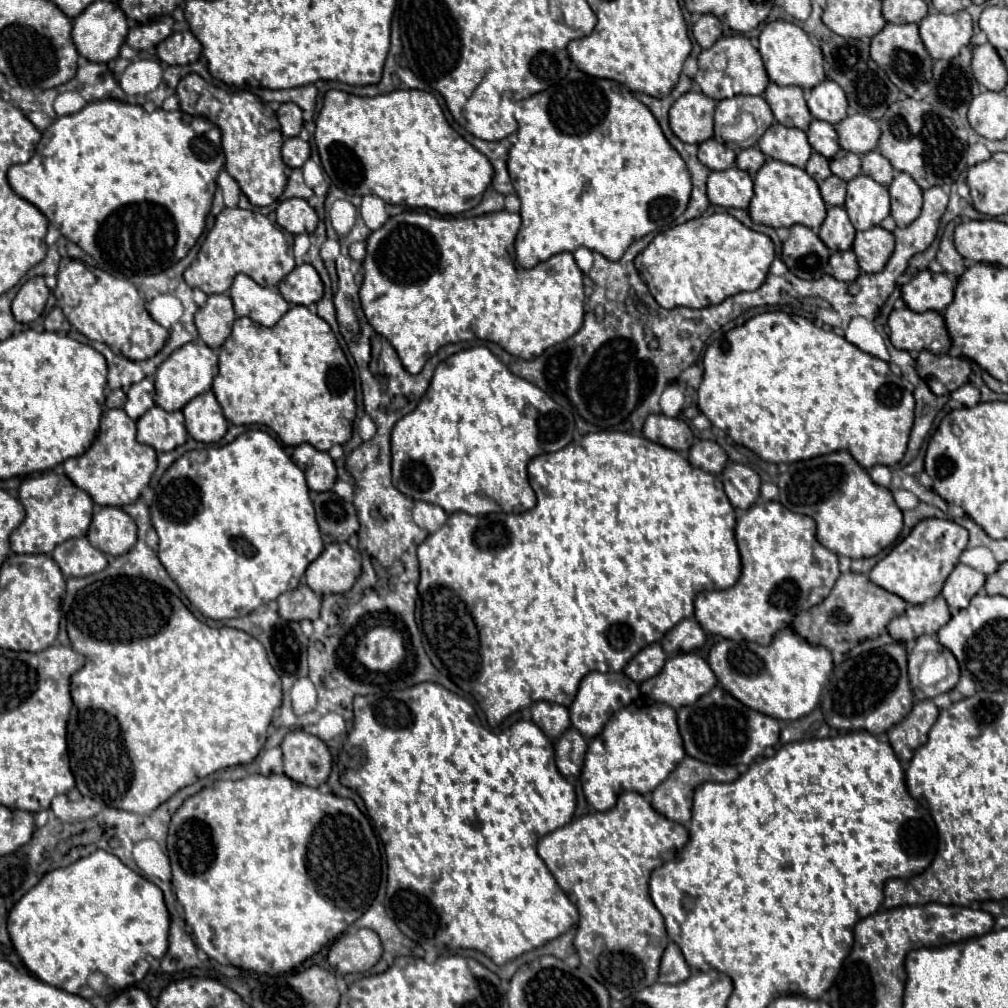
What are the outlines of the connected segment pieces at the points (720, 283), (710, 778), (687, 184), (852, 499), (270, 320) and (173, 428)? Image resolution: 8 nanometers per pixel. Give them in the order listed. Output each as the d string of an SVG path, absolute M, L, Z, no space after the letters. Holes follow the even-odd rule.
M716 212L656 234L634 264L662 308L706 308L738 292L760 288L772 260L774 244L766 234L746 228L728 212Z
M686 756L678 768L652 792L652 806L666 816L668 820L676 820L682 826L688 826L690 818L692 818L692 798L694 798L694 790L702 784L702 782L734 782L738 778L738 770L734 766L712 766L700 760L694 760L690 756Z
M572 66L568 76L560 84L556 84L556 86L544 90L544 92L538 92L534 96L526 98L526 100L516 102L514 116L518 120L518 142L510 148L508 172L510 172L510 178L512 178L514 190L520 198L520 202L522 202L522 208L520 208L522 226L520 226L520 232L518 232L516 242L514 242L516 260L518 260L520 266L534 268L534 266L538 266L540 262L546 262L550 256L554 256L558 252L574 252L580 246L584 246L592 252L600 252L608 260L620 260L622 254L626 252L626 248L634 240L640 240L642 236L646 236L650 232L670 228L676 222L676 218L680 218L684 214L684 210L688 206L688 200L690 200L690 192L692 192L690 172L688 172L682 156L676 152L676 148L662 134L660 124L654 118L654 114L640 100L636 100L628 90L624 90L622 84L618 84L614 80L588 76L588 74L580 72L576 66Z
M832 452L826 456L816 456L812 460L802 460L802 462L794 462L788 466L788 470L784 474L778 476L778 488L780 488L780 504L786 506L792 512L798 514L806 514L810 518L816 520L818 524L818 532L816 538L822 546L826 546L828 550L840 554L840 556L848 556L848 558L870 558L880 554L884 548L888 548L890 544L896 542L896 538L902 532L902 512L896 506L892 492L884 486L878 486L872 482L870 474L866 468L862 468L852 456L850 452ZM824 486L832 488L830 492L822 490Z
M238 274L230 288L236 316L248 316L262 326L274 326L288 310L290 304L272 288L256 284L250 276Z
M160 406L150 408L138 422L138 442L148 444L156 452L170 452L188 438L182 412L166 412Z

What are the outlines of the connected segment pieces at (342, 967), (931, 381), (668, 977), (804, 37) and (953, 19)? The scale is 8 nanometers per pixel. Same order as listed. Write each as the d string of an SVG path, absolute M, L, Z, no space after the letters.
M360 928L358 932L342 934L328 954L330 966L340 974L364 974L374 968L382 956L382 942L376 932Z
M922 350L918 356L918 374L934 394L952 394L970 378L970 364L966 358L952 358L948 354L932 354Z
M670 942L664 956L662 956L662 966L660 966L660 982L666 982L666 984L678 984L682 980L686 980L686 976L690 976L690 966L686 964L684 956L682 956L682 950Z
M786 20L770 22L770 24L766 24L766 28L762 30L758 40L760 40L758 50L762 54L766 72L768 72L770 80L776 82L778 86L790 86L792 84L792 86L800 86L804 90L810 90L826 78L824 66L822 66L824 56L822 56L820 46L812 44L808 34L802 28L798 28L796 24L786 22Z
M966 10L956 12L956 14L932 12L920 22L920 36L922 36L922 42L924 42L924 46L928 48L928 52L930 52L930 56L934 60L940 60L940 58L942 60L950 60L950 58L960 54L962 46L970 44L970 38L972 38L972 16Z

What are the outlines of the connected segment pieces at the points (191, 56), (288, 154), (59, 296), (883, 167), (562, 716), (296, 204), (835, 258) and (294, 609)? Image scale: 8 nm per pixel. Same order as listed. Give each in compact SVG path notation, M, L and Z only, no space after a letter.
M184 30L168 36L156 50L158 58L166 64L190 64L200 58L202 46L190 30Z
M286 138L282 146L282 158L290 168L302 168L310 158L310 144L302 138Z
M62 258L54 296L64 316L78 332L82 332L88 340L108 344L128 360L148 360L156 356L170 336L164 326L152 320L130 279L112 276L100 268L86 266L80 260Z
M872 150L862 156L862 174L874 178L876 182L888 186L894 180L894 168L888 158L884 158L878 150Z
M534 702L530 706L532 720L538 724L542 732L546 732L548 738L558 738L566 728L570 728L570 718L568 718L568 708L552 702Z
M290 198L276 208L276 222L290 234L312 234L318 224L318 216L306 200Z
M852 250L846 252L834 252L830 256L830 266L834 270L834 278L842 282L854 282L860 276L860 266L856 260L856 254Z
M300 584L298 588L284 592L278 598L278 614L284 620L316 620L320 616L320 596L314 594L306 584Z

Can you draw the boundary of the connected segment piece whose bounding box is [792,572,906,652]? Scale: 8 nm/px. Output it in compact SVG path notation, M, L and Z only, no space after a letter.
M848 572L838 578L830 596L822 604L814 606L812 610L800 612L794 618L792 628L802 638L806 638L810 644L826 646L832 652L848 652L862 640L878 638L886 630L888 622L894 616L900 616L904 612L904 608L906 608L906 602L900 596L890 594L884 588L876 586L864 574Z

